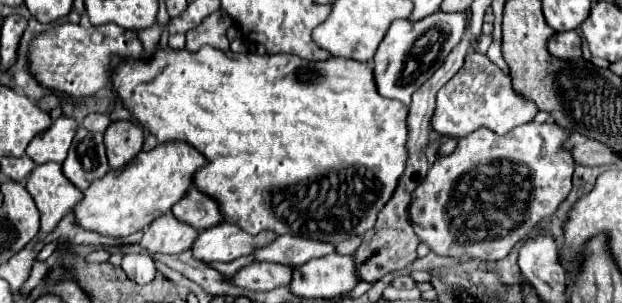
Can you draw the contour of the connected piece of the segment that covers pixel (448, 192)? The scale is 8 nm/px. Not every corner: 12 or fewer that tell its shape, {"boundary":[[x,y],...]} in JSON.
{"boundary":[[556,123],[486,127],[414,191],[438,255],[504,259],[568,197]]}

